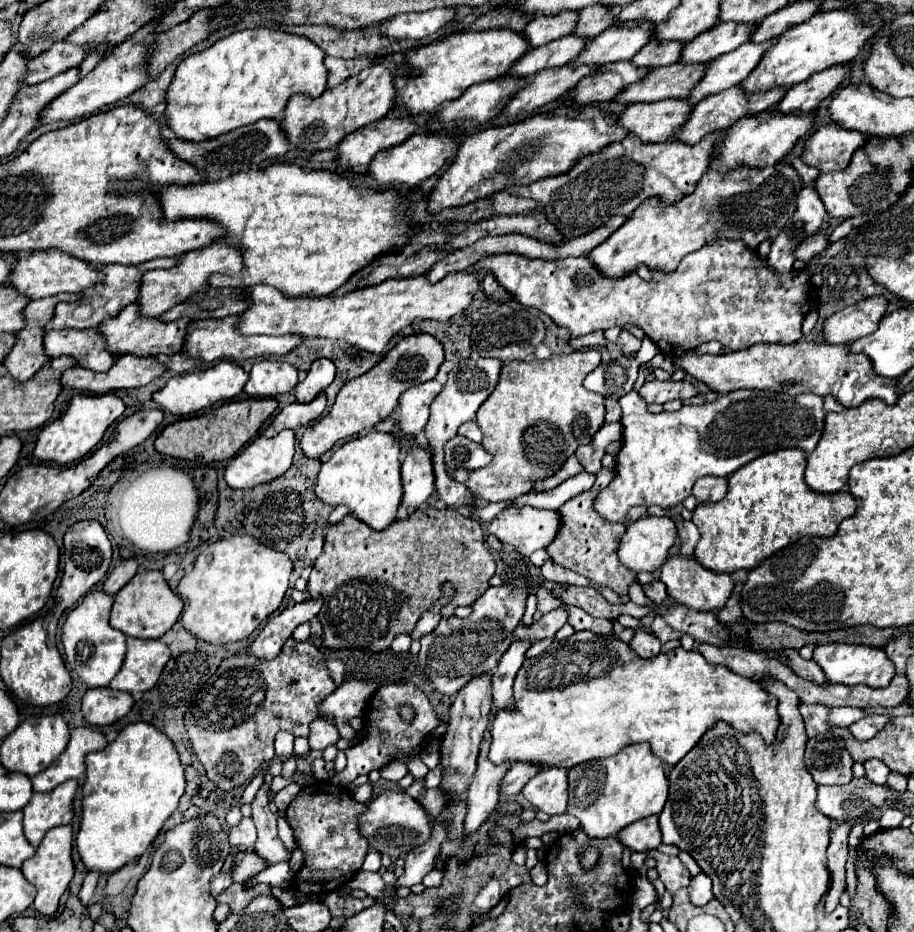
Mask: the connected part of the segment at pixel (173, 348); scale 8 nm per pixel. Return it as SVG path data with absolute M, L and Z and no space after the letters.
M129 304L117 318L109 318L109 322L101 322L97 326L97 332L105 338L105 350L109 354L121 356L121 354L135 354L135 356L157 356L157 354L177 354L185 342L185 326L189 320L181 318L177 322L159 322L157 318L143 318L139 316L139 306Z

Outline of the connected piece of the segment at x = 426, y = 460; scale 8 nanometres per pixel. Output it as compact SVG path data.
M415 446L413 450L407 452L401 468L401 480L403 480L401 504L411 510L417 510L421 504L425 504L427 498L435 492L431 454L425 448Z

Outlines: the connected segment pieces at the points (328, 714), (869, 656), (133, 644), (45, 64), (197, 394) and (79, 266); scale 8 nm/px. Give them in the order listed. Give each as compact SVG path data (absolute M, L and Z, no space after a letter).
M355 678L347 680L333 694L329 694L321 704L317 704L317 714L319 718L331 718L341 738L351 740L357 732L351 730L349 720L363 714L369 694L373 694L375 690L377 684L367 684Z
M823 644L823 646L815 648L813 660L821 666L829 684L847 684L847 686L865 684L871 688L885 688L885 686L889 686L891 678L895 676L895 666L893 666L893 662L889 662L885 650L873 648L873 646Z
M127 638L127 658L109 686L121 692L147 692L157 684L169 656L163 640Z
M55 42L47 52L39 54L29 62L29 74L23 78L25 84L39 84L43 80L49 80L67 68L79 66L83 58L89 54L89 46L77 46L71 42Z
M219 362L207 370L195 370L189 374L181 374L181 376L173 376L165 388L157 390L153 394L153 400L163 406L165 410L171 410L171 414L179 414L179 416L189 416L195 414L203 408L213 406L219 400L231 400L237 398L243 392L243 386L247 384L247 372L235 364L235 362Z
M47 250L47 252L33 252L27 258L19 258L9 274L7 284L15 286L19 294L37 300L37 298L47 298L47 296L55 296L61 292L81 292L89 286L93 286L95 282L99 282L101 274L87 262L77 260L69 254L63 254L59 250Z

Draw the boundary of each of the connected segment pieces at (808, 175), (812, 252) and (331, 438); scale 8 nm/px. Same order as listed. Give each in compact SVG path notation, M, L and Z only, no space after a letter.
M795 158L795 162L791 162L791 166L797 170L797 174L803 178L805 184L811 184L811 182L819 176L819 170L817 170L817 168L809 168L809 166L803 164L799 158Z
M815 234L815 236L809 236L805 238L805 242L801 242L797 246L797 250L793 250L793 256L795 260L801 260L801 262L809 262L813 256L817 256L821 250L827 248L827 238Z
M411 334L397 342L395 348L387 352L387 356L371 368L367 374L353 378L343 384L343 388L337 394L337 400L329 414L321 420L317 420L311 428L305 430L301 438L301 448L307 458L317 458L331 450L331 446L347 436L359 434L363 430L373 428L377 422L387 418L393 408L397 406L397 400L401 392L409 390L411 386L423 384L427 380L433 380L439 366L443 364L443 346L441 342L431 334Z

